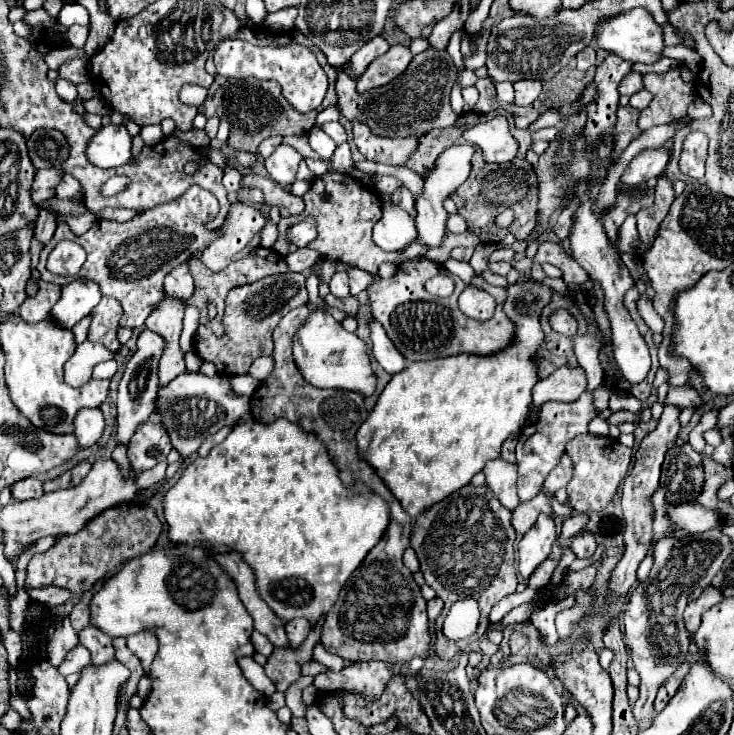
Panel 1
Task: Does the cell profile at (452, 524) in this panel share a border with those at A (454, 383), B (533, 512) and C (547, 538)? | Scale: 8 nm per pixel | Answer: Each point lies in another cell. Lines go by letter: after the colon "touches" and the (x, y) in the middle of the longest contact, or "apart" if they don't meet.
A: touches (442, 499)
B: touches (512, 524)
C: touches (516, 566)

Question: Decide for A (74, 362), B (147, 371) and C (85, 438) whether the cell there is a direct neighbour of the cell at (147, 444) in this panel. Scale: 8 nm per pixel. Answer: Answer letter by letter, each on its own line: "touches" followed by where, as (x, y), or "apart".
A: apart
B: touches (138, 426)
C: apart

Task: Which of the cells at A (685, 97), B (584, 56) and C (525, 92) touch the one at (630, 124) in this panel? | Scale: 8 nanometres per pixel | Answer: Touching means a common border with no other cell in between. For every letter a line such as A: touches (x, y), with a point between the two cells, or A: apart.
A: touches (637, 122)
B: apart
C: apart

